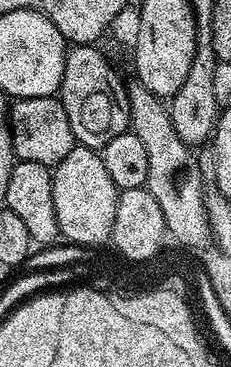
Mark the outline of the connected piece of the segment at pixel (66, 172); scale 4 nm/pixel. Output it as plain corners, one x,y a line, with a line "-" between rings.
76,146
52,171
52,184
54,185
54,213
58,215
58,229
61,236
72,243
85,243
92,247
95,243
107,244
112,238
112,226
114,225
114,213
118,209
118,197
120,188
114,185
110,173
106,173
106,165
102,165
102,157
99,150

